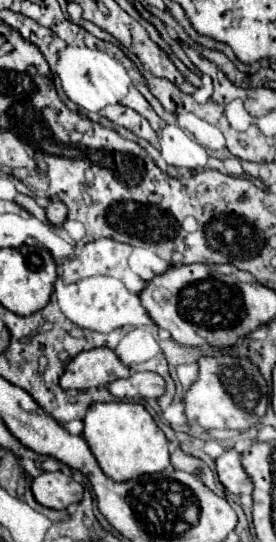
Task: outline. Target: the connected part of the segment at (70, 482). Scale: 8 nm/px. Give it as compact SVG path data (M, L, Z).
M42 472L32 480L34 498L54 510L66 510L70 504L82 500L84 488L72 478L62 472Z

